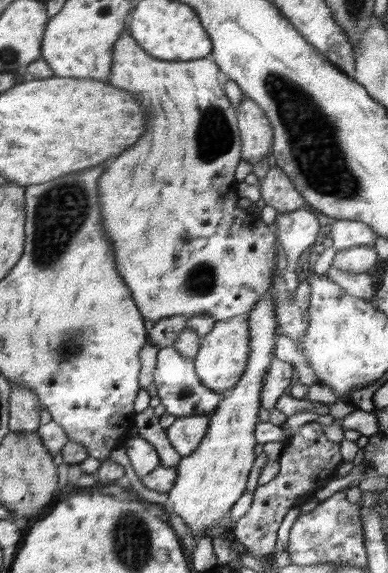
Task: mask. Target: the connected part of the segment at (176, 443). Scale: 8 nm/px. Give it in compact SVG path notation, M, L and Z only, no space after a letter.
M191 415L178 417L167 429L166 434L171 445L185 457L194 453L202 439L206 437L210 425L210 416Z

